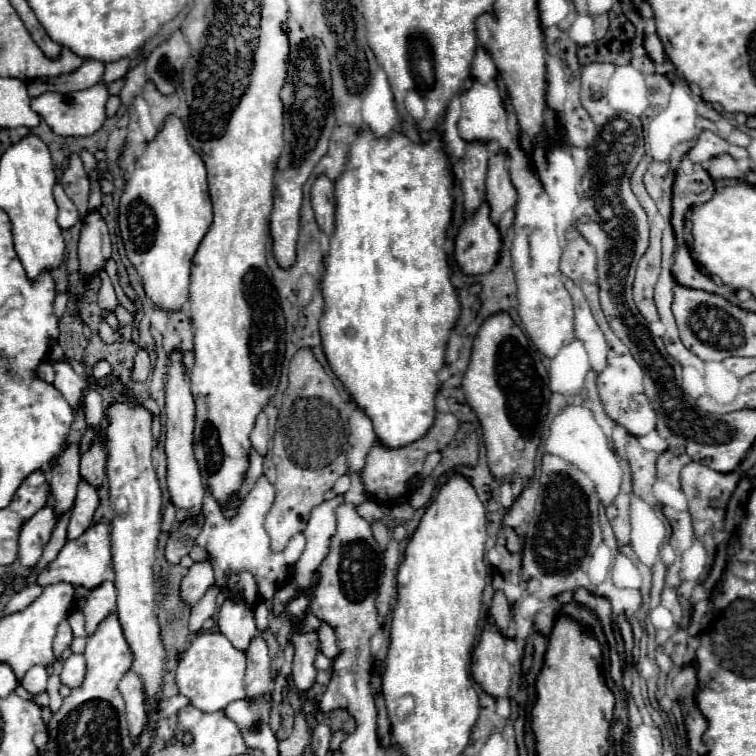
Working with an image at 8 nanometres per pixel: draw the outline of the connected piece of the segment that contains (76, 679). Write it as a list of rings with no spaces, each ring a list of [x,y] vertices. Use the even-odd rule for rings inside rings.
[[[72,654],[64,662],[64,668],[62,668],[62,674],[60,674],[60,682],[66,684],[68,688],[78,688],[84,682],[84,676],[86,676],[84,654]]]

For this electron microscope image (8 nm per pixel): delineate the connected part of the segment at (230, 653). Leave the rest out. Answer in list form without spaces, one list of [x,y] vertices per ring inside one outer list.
[[[200,632],[194,634],[190,640],[190,648],[186,650],[182,662],[176,670],[176,686],[182,696],[190,700],[202,712],[216,712],[224,710],[230,702],[240,700],[246,696],[244,686],[244,670],[246,670],[246,656],[232,642],[220,632]]]

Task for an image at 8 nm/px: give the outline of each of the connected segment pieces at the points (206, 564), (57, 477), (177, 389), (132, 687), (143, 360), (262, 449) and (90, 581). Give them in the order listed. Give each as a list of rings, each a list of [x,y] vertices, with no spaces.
[[[210,558],[202,562],[194,562],[182,580],[182,600],[194,606],[204,596],[204,592],[212,582],[214,582],[214,570]]]
[[[68,444],[54,462],[54,466],[50,468],[50,486],[52,486],[52,496],[56,498],[54,510],[58,514],[62,514],[74,504],[76,488],[80,482],[78,464],[80,464],[80,448],[78,444]]]
[[[174,350],[170,354],[170,366],[168,366],[168,374],[166,374],[164,449],[167,457],[167,486],[170,500],[178,508],[188,510],[190,516],[196,516],[202,512],[202,496],[204,496],[204,484],[202,484],[198,462],[194,456],[194,424],[196,424],[196,406],[194,406],[194,396],[190,390],[190,372],[182,362],[182,352]]]
[[[130,670],[120,682],[120,692],[124,694],[126,700],[126,720],[128,720],[132,744],[138,744],[144,728],[148,728],[152,720],[142,678]]]
[[[140,348],[134,360],[136,360],[136,362],[134,362],[132,378],[134,378],[134,380],[140,380],[140,382],[148,380],[148,374],[150,374],[150,370],[152,370],[152,360],[150,360],[150,352],[148,352],[146,348]]]
[[[264,410],[256,418],[254,430],[250,432],[250,440],[252,440],[252,446],[264,456],[268,450],[268,416]]]
[[[100,520],[98,524],[90,526],[80,538],[68,540],[66,546],[58,552],[56,560],[48,564],[48,568],[38,576],[40,586],[56,584],[56,582],[68,582],[74,586],[84,586],[88,590],[100,586],[104,582],[104,574],[110,568],[110,524]]]

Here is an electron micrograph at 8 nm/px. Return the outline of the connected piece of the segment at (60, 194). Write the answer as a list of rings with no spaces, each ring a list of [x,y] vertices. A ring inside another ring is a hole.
[[[60,184],[54,186],[54,198],[58,204],[58,224],[60,228],[72,228],[78,222],[78,210],[74,206],[74,202],[66,196],[66,192],[62,190]]]

